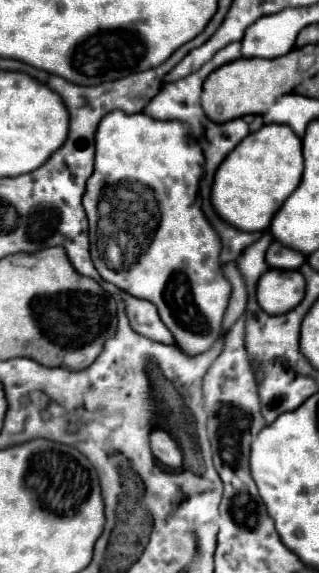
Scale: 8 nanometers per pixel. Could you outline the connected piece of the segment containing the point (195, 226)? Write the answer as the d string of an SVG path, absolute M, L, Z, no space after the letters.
M115 110L109 112L97 128L95 170L83 196L89 218L91 258L101 278L137 298L151 300L173 334L177 348L187 356L199 356L211 350L219 340L223 314L231 296L231 284L223 276L223 266L219 262L221 240L201 206L195 206L203 164L203 150L193 136L185 132L185 124Z

